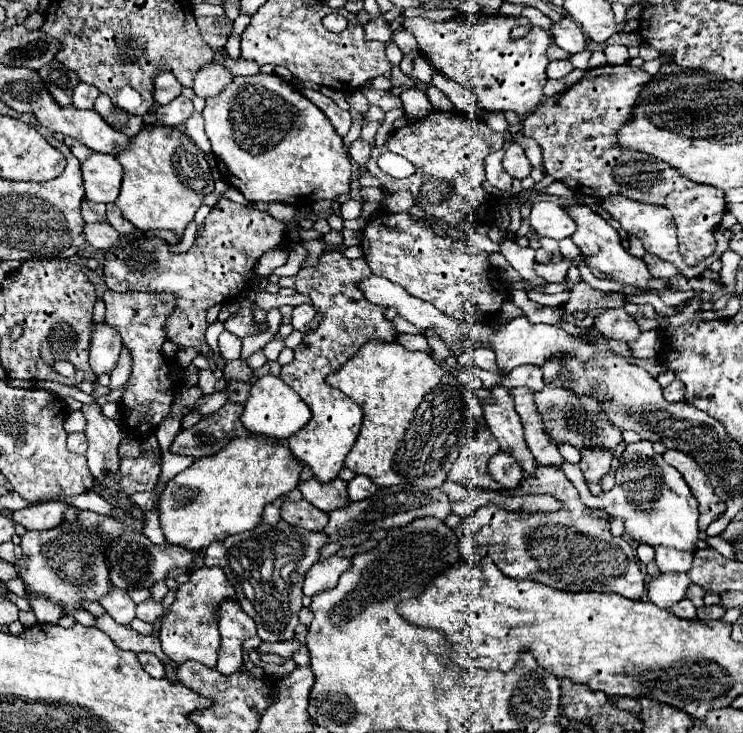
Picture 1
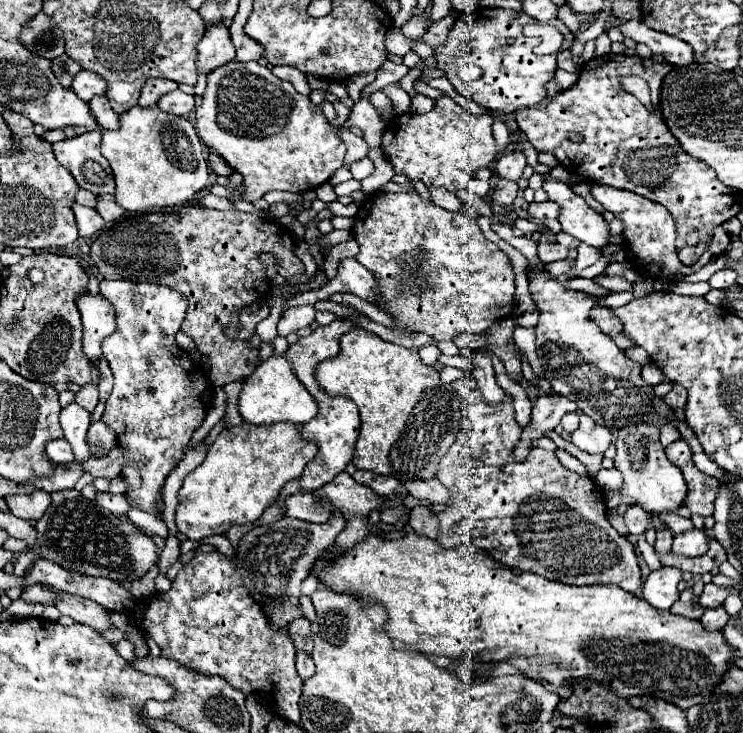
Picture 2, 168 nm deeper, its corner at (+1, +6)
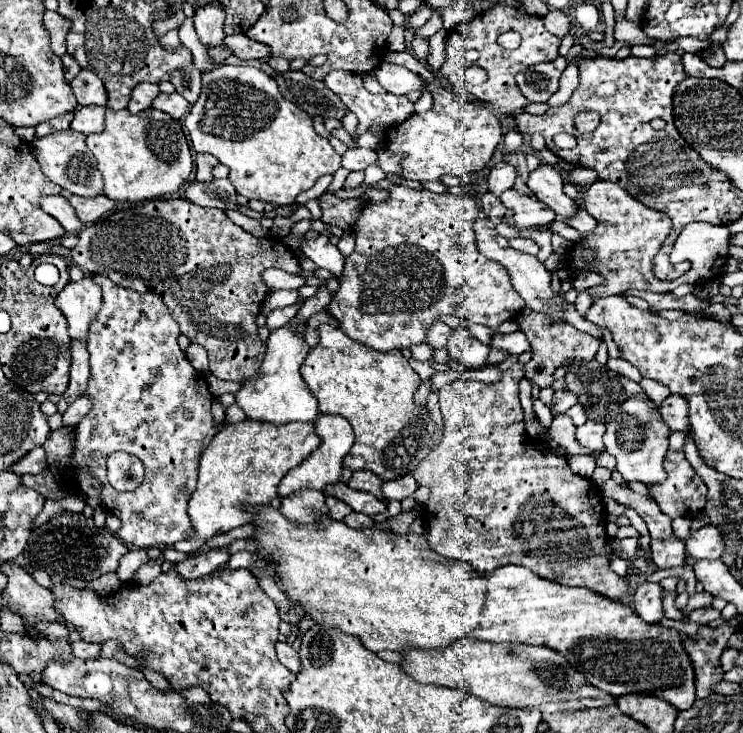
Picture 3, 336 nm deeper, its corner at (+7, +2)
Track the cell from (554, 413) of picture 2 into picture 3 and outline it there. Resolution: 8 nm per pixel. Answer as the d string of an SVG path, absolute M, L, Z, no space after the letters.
M560 389L554 393L554 401L552 401L552 409L558 413L566 413L572 405L578 403L578 395L570 393L568 389Z

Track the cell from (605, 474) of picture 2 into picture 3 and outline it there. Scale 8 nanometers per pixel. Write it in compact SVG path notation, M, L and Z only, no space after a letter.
M678 537L658 539L658 541L652 539L650 547L654 551L654 563L658 569L670 569L686 563L684 544Z

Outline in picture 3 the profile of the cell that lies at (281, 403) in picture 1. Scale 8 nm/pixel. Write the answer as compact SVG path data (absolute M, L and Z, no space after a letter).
M282 325L274 329L266 341L266 357L260 367L260 373L242 383L242 389L236 393L236 403L242 407L248 419L266 421L266 423L292 423L292 421L316 421L318 417L318 403L316 397L310 393L308 385L300 375L300 365L306 359L310 347L304 341L306 325Z

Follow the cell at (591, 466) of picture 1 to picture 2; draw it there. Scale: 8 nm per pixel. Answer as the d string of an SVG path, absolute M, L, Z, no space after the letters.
M580 415L580 427L570 435L572 443L590 455L604 455L612 443L612 433L596 425L588 415Z

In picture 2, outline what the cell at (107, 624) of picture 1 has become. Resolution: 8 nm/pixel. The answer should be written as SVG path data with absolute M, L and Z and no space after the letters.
M60 593L56 607L60 609L62 615L72 617L76 623L88 625L94 631L108 631L112 629L112 619L110 619L110 611L106 611L104 607L100 607L94 601L88 601L84 597L76 597L76 595L66 595Z

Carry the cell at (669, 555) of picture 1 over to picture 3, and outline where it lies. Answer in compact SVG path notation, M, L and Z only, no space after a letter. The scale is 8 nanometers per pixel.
M704 525L702 529L698 529L692 537L688 537L686 541L686 551L694 557L694 559L720 559L722 557L722 549L724 549L724 537L718 531L718 527L714 525Z

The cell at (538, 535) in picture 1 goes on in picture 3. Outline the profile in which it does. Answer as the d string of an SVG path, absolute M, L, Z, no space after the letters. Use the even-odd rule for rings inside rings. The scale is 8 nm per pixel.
M514 363L496 383L460 377L438 391L440 411L444 417L444 437L440 445L412 471L418 485L428 485L432 491L426 501L428 545L438 555L466 561L480 573L490 573L510 563L522 565L548 581L570 587L586 587L616 601L628 593L628 579L618 577L610 569L610 561L602 555L608 547L602 521L606 513L602 491L594 481L572 473L566 457L556 455L544 443L530 441L524 425L524 411L518 399L518 383L522 377L524 365ZM546 525L566 525L566 529L546 531Z

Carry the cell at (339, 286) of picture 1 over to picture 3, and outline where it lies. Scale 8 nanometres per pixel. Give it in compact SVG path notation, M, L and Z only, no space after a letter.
M318 415L316 433L322 437L322 443L318 445L318 449L314 453L310 453L310 457L306 457L306 461L302 461L298 467L294 467L282 479L282 485L278 485L278 495L280 497L286 497L292 491L298 491L298 489L304 489L304 487L322 491L326 485L338 483L342 479L342 459L354 443L354 433L352 433L350 423L340 415Z

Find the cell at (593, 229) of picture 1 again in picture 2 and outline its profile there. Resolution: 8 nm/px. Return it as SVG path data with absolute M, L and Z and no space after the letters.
M544 181L542 189L548 193L550 201L556 201L562 207L562 215L558 221L564 233L600 251L606 249L610 229L606 219L598 211L588 207L588 203L562 181Z

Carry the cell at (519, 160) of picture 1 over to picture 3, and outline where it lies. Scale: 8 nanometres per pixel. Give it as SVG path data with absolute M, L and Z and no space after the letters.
M496 163L488 175L488 191L498 197L514 185L514 179L516 179L516 169L512 165Z

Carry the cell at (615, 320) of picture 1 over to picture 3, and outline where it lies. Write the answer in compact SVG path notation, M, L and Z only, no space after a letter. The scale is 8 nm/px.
M524 309L516 317L516 321L518 321L518 331L522 331L528 337L530 347L532 347L532 361L526 367L526 379L536 383L540 389L552 387L554 371L558 367L562 367L566 361L570 361L570 359L590 361L596 357L600 341L594 339L592 335L586 335L586 333L574 329L566 321L554 321L554 325L550 325L550 321L546 321L546 317L542 317L542 313L534 313L530 309Z

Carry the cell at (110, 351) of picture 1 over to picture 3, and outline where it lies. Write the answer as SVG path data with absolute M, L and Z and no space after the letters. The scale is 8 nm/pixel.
M92 277L70 281L54 299L68 321L72 339L86 339L88 327L102 305L102 291Z

